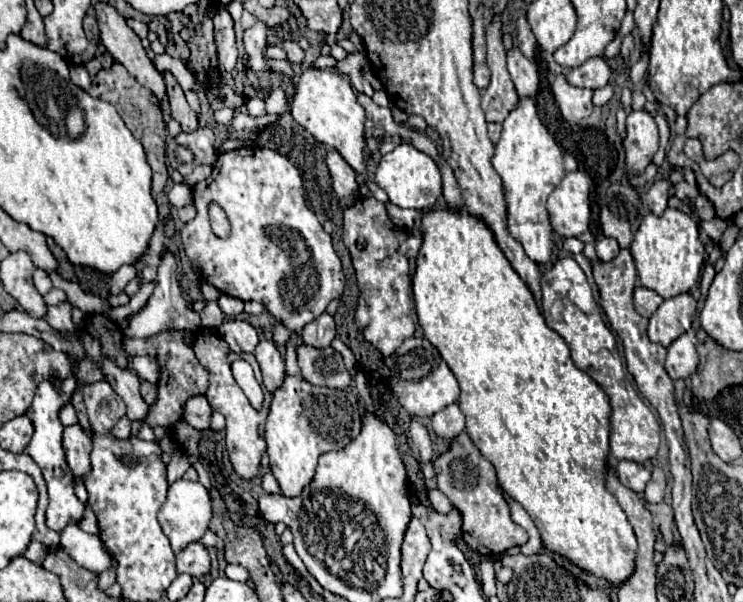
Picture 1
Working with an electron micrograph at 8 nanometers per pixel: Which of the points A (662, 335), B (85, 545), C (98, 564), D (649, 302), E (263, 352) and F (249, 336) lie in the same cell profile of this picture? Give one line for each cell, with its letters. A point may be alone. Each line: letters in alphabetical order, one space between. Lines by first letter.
A
B C
D
E
F

